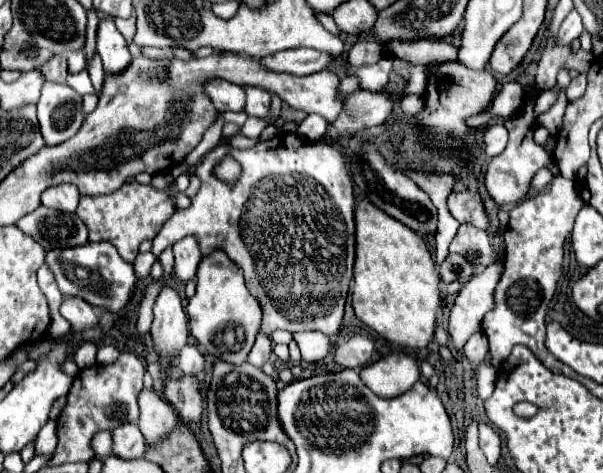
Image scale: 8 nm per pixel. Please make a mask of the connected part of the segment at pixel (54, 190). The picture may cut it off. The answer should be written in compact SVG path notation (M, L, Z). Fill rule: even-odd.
M58 184L42 192L42 204L60 212L74 212L78 198L80 194L74 184Z

